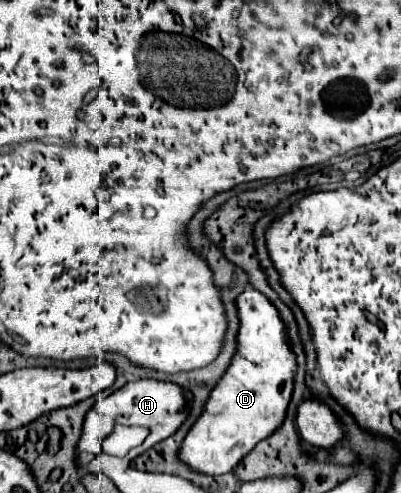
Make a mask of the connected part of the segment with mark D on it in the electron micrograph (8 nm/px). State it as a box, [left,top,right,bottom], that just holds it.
[178,288,296,476]

